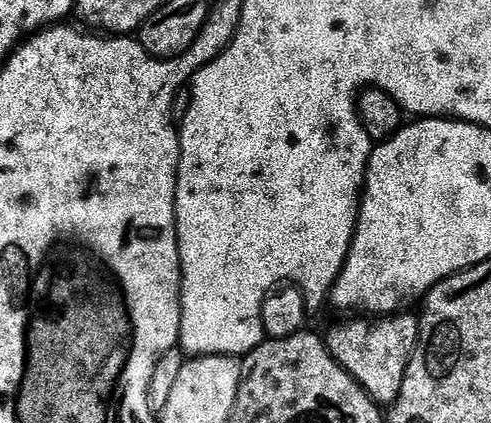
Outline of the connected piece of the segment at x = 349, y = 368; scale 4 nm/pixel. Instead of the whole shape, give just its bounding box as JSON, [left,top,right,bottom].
[325,314,419,406]

